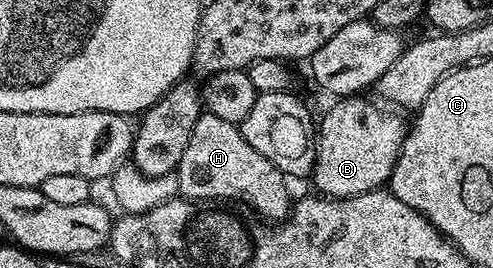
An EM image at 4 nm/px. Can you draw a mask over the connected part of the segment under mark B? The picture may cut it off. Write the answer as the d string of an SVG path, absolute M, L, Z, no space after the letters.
M343 97L317 127L317 146L313 180L322 194L336 199L350 199L366 191L380 190L390 180L391 170L399 160L408 124L390 115L382 106L374 107L363 97Z

